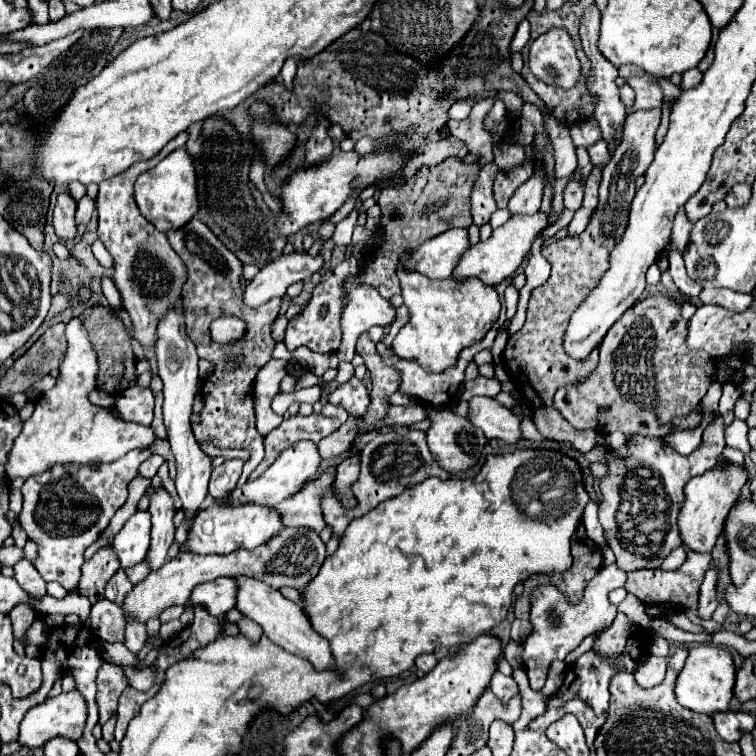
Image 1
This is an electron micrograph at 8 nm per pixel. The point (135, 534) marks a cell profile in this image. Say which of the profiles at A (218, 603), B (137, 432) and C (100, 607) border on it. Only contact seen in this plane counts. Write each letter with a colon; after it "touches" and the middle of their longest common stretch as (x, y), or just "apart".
A: apart
B: apart
C: apart

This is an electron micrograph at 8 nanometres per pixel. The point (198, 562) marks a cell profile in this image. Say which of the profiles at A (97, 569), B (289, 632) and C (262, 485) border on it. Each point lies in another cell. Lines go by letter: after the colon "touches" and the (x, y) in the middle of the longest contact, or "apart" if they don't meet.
A: apart
B: touches (258, 580)
C: apart

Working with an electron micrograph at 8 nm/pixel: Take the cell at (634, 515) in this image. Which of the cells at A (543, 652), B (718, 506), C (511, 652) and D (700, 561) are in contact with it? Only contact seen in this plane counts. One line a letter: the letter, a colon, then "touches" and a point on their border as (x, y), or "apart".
A: touches (620, 568)
B: touches (683, 501)
C: apart
D: touches (643, 568)

